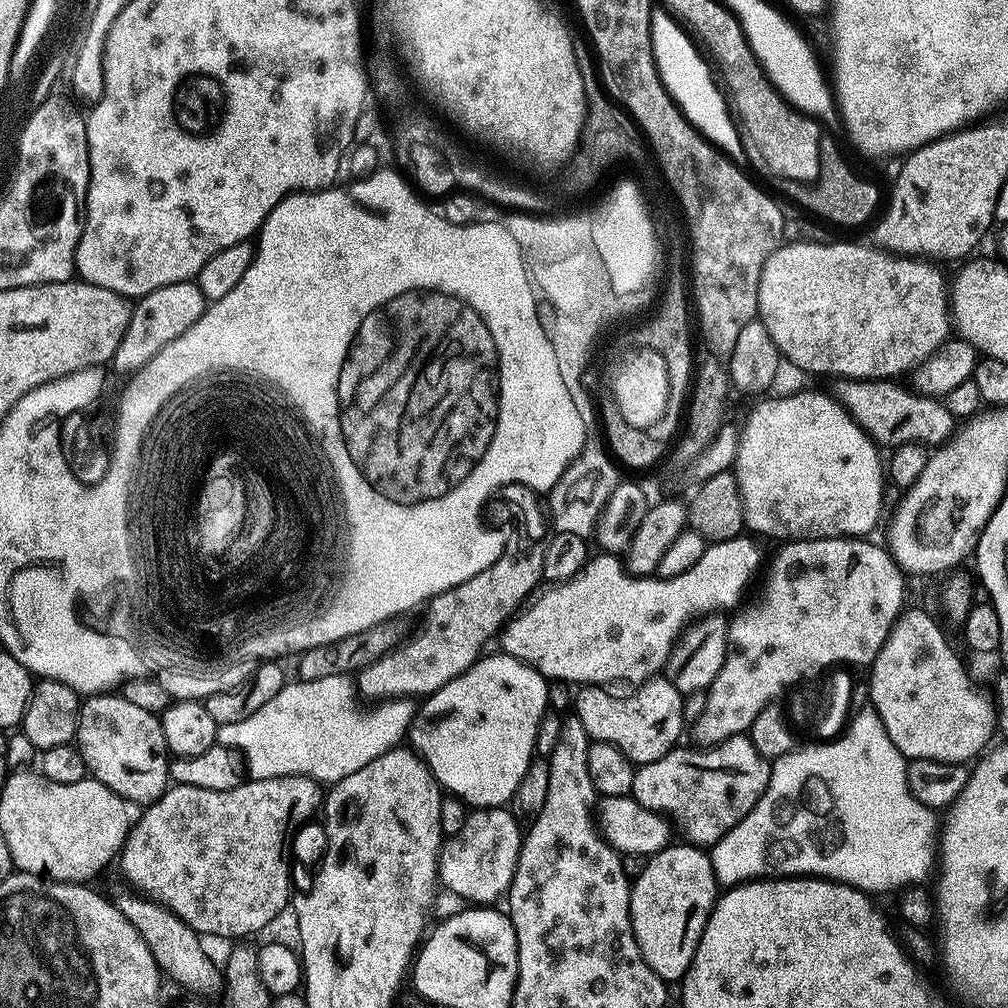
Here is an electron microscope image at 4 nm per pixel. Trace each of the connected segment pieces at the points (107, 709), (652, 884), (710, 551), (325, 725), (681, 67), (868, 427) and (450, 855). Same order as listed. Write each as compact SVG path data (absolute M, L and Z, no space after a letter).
M92 694L81 703L80 713L76 719L74 743L80 749L91 779L102 782L133 805L153 804L169 787L170 777L166 759L169 750L164 744L159 715L141 710L139 706L134 706L134 702L126 702L122 694Z
M691 842L676 843L647 857L645 870L631 881L630 918L646 966L663 980L673 976L680 982L688 972L694 950L698 950L702 930L716 904L718 885L711 855L704 848Z
M741 534L729 540L718 540L709 543L704 549L702 558L698 558L698 562L694 562L694 566L690 566L690 570L686 570L686 574L678 574L669 580L661 580L655 574L634 576L628 571L625 561L619 555L593 555L588 563L585 564L584 570L579 572L574 580L564 580L560 584L549 583L547 586L541 587L521 604L520 609L513 616L508 617L508 623L504 625L499 633L503 655L518 658L526 666L538 670L538 674L542 674L545 680L549 682L563 682L568 686L613 686L612 684L639 686L644 681L653 679L663 669L668 660L668 655L672 653L672 647L693 621L709 614L724 614L727 613L727 608L733 607L732 609L735 609L737 607L735 604L739 602L740 595L743 594L744 587L748 584L748 579L760 568L760 548L755 542L757 543L751 535Z
M331 676L330 678L318 678L317 680L297 679L295 683L285 683L284 688L278 690L278 694L274 694L274 698L270 698L270 702L266 702L266 706L258 706L258 710L254 710L254 714L242 718L242 722L238 722L237 724L222 724L216 729L216 743L239 753L247 775L253 780L278 778L279 776L308 776L311 780L315 780L321 785L331 786L340 780L344 780L350 774L354 774L354 770L362 770L362 766L366 766L366 762L374 762L374 758L386 754L391 748L397 747L407 737L408 727L411 726L414 715L414 704L411 699L397 698L394 700L385 700L377 703L375 706L368 706L365 712L359 712L356 709L356 702L352 698L352 696L354 697L354 684L348 676Z
M662 6L652 9L651 46L659 77L662 78L663 85L666 86L672 100L682 109L684 117L733 164L745 167L748 159L740 135L737 133L735 119L723 91L716 83L713 71L711 74L706 64L707 59L702 54L702 57L700 56L695 41L683 25Z
M895 379L844 380L842 386L845 410L856 419L860 429L870 439L885 449L894 449L899 444L941 446L953 435L954 417L935 396L922 396L911 387L903 388Z
M507 807L477 808L469 811L466 826L440 846L439 883L472 906L492 906L512 885L516 863L520 857L522 828Z

